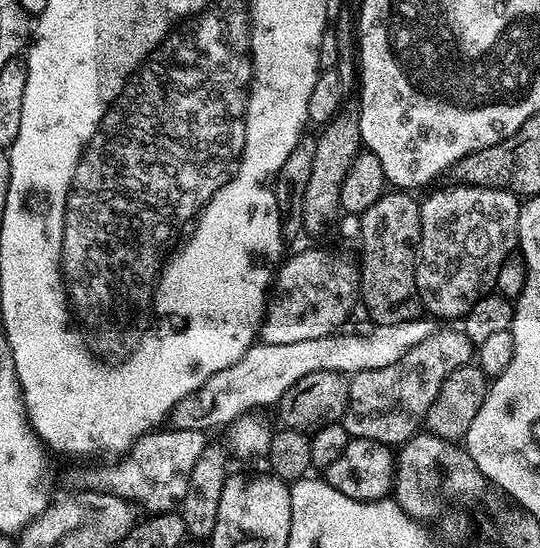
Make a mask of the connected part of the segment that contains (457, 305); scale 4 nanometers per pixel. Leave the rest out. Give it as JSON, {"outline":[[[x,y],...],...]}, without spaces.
{"outline":[[[452,186],[420,200],[417,298],[422,308],[438,320],[460,320],[475,301],[490,294],[497,286],[499,269],[519,247],[517,222],[521,203],[518,196],[490,187]]]}

